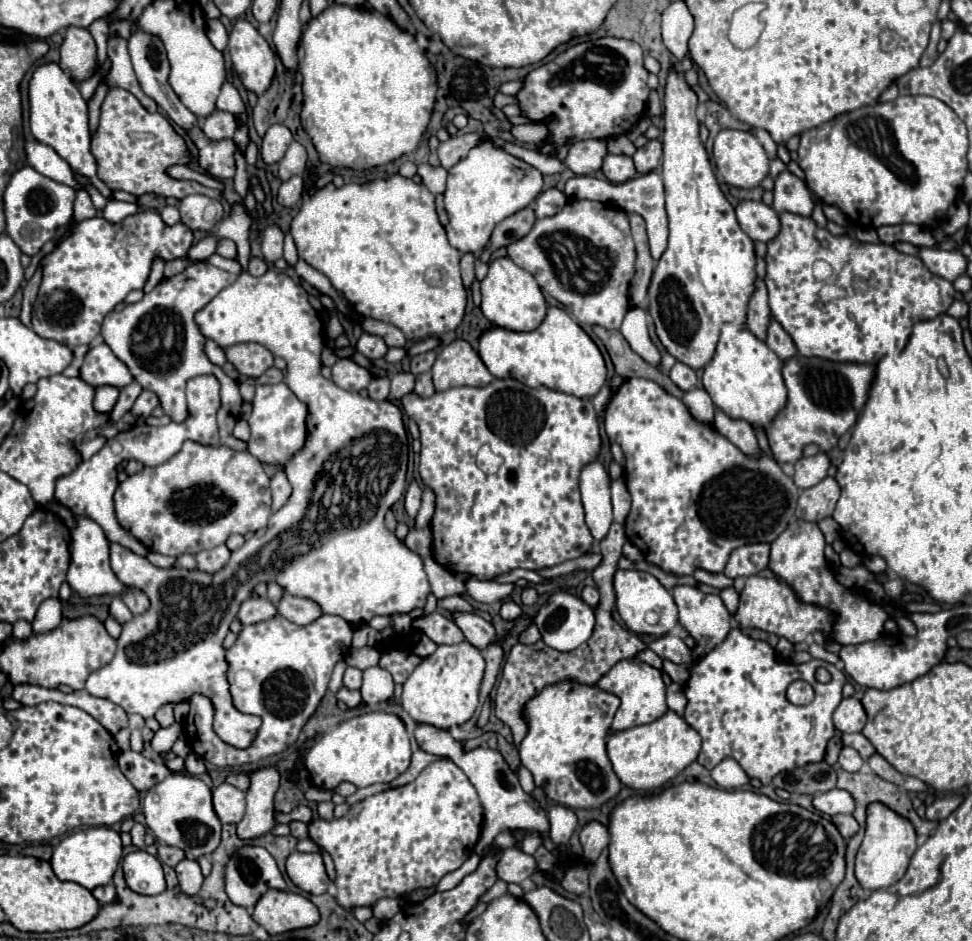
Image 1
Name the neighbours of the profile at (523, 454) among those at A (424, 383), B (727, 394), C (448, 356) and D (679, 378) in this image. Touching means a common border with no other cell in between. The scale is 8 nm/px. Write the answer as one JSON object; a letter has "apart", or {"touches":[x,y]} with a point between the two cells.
{"A":{"touches":[423,396]},"B":"apart","C":{"touches":[465,385]},"D":"apart"}

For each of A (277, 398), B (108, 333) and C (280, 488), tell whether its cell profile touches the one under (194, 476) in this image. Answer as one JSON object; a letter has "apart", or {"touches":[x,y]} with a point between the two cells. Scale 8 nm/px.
{"A":{"touches":[254,455]},"B":{"touches":[232,447]},"C":{"touches":[271,495]}}

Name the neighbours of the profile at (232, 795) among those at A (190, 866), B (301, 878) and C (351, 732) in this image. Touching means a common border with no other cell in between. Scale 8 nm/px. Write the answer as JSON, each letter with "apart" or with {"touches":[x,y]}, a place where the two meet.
{"A":"apart","B":"apart","C":"apart"}

